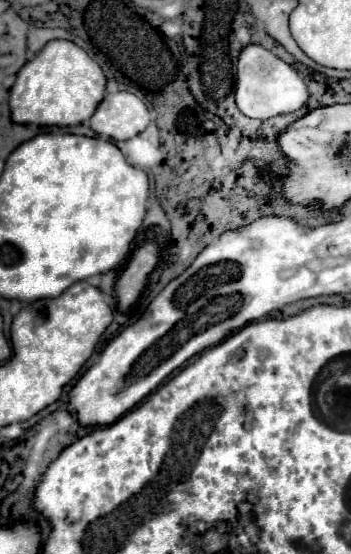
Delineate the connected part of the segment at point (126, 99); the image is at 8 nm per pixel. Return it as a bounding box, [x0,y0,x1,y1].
[91,91,149,139]

